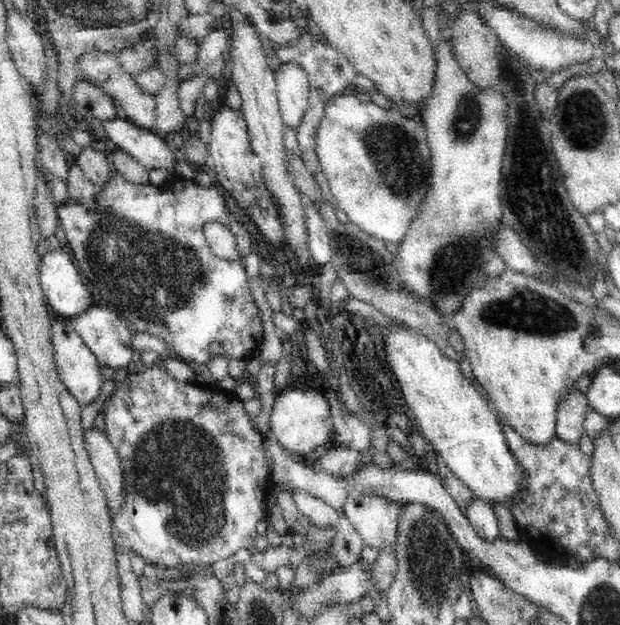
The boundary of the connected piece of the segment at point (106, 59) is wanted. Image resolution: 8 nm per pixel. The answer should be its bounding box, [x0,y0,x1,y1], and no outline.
[73,49,157,131]

